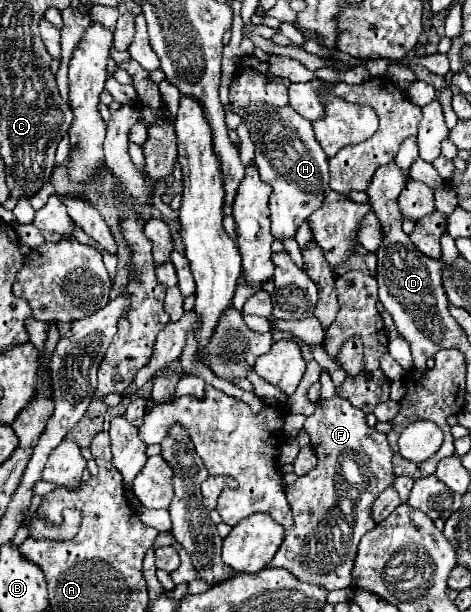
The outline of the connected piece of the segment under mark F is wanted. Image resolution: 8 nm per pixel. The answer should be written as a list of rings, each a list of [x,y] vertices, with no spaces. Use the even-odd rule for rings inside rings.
[[[341,397],[317,401],[315,413],[305,419],[305,431],[311,437],[311,447],[317,455],[317,465],[307,475],[297,477],[297,481],[285,489],[287,501],[293,511],[293,525],[287,529],[285,541],[269,565],[287,569],[299,581],[321,585],[327,591],[347,589],[351,587],[351,573],[359,541],[369,529],[375,527],[375,521],[371,517],[371,505],[377,499],[377,495],[395,481],[391,463],[393,451],[387,443],[387,435],[377,431],[375,427],[369,427],[365,423],[365,415],[361,413],[361,409],[353,407],[349,401],[343,401]]]

